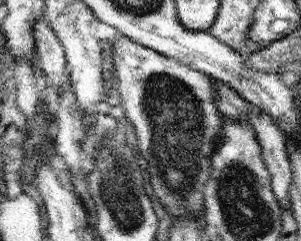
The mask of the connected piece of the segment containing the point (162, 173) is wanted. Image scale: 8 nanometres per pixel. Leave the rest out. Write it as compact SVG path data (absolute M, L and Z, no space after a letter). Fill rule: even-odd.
M114 36L110 38L112 41L112 54L115 66L115 78L117 79L116 86L118 92L120 92L121 105L124 109L126 118L134 126L136 132L136 138L138 139L137 152L140 154L140 158L148 163L148 170L145 174L148 176L150 186L154 191L154 195L160 201L160 204L166 208L166 212L170 214L176 221L199 221L202 225L206 225L204 219L204 192L206 184L210 181L212 175L212 152L216 150L216 146L222 142L222 134L224 134L224 116L216 107L216 83L214 83L214 77L210 77L209 74L204 71L196 70L194 67L186 66L177 60L168 58L163 54L158 54L156 50L146 48L138 44L138 42L132 42L127 36Z

